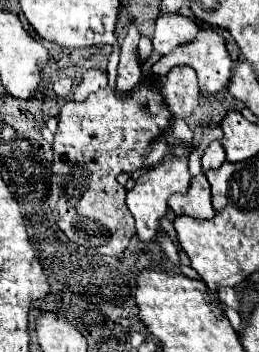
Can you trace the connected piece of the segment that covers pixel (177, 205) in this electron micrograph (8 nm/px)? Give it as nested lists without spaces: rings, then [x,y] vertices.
[[[197,175],[191,179],[191,187],[185,195],[171,195],[169,207],[175,215],[189,215],[195,219],[211,219],[215,215],[211,207],[211,187],[205,175]]]

